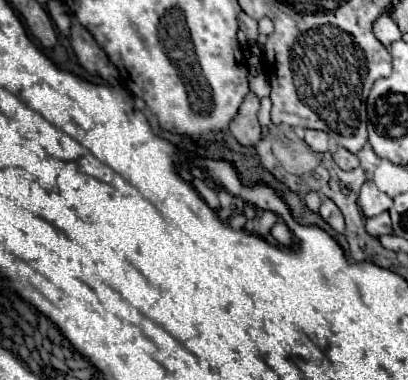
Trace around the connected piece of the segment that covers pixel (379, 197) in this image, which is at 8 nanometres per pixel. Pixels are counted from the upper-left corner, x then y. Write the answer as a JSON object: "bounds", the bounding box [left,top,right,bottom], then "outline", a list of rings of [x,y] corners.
{"bounds":[358,181,392,217],"outline":[[[366,181],[360,189],[358,205],[360,205],[364,217],[376,217],[382,211],[388,211],[392,207],[392,199],[386,193],[378,191],[378,187],[372,181]]]}

